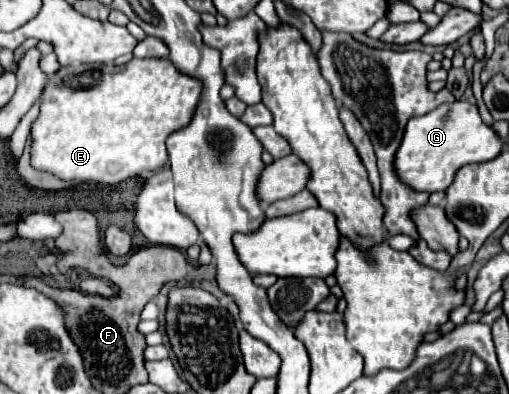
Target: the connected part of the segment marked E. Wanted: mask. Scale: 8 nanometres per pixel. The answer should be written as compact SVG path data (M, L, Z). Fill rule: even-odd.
M131 59L129 63L121 65L121 67L113 67L113 65L101 65L101 63L77 63L77 65L67 65L61 67L61 71L49 79L49 85L45 87L45 93L41 95L41 113L37 117L37 121L31 127L31 135L33 135L33 147L31 147L31 165L35 169L45 169L49 173L55 173L61 179L77 179L77 181L97 181L97 183L107 183L107 185L115 185L121 183L129 177L137 177L143 171L157 171L167 163L167 151L165 151L165 139L183 129L185 125L189 125L195 107L199 103L203 91L203 83L197 81L191 75L185 75L181 71L175 69L175 65L169 59Z

